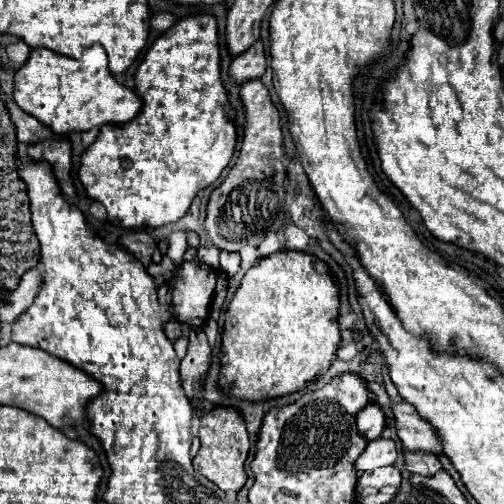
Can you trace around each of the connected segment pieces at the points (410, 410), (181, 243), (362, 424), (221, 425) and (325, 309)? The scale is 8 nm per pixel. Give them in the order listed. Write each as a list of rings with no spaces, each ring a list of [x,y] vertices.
[[[393,402],[391,408],[395,416],[397,436],[407,450],[427,450],[441,454],[441,440],[437,432],[425,420],[421,420],[417,410],[409,402]]]
[[[176,231],[169,236],[169,252],[167,256],[173,260],[173,262],[183,262],[183,254],[187,250],[187,238],[186,233],[183,231]]]
[[[367,404],[359,414],[357,414],[357,430],[365,436],[365,440],[375,440],[381,436],[385,428],[385,416],[379,406]]]
[[[213,408],[209,414],[201,416],[199,438],[201,438],[201,448],[193,458],[195,472],[203,474],[207,480],[211,480],[215,486],[219,486],[225,492],[227,490],[239,492],[247,482],[247,472],[243,464],[249,454],[247,428],[241,414],[233,408]]]
[[[295,250],[275,252],[257,260],[257,264],[243,276],[239,290],[225,310],[221,336],[223,358],[219,358],[219,388],[247,402],[281,398],[307,388],[313,380],[325,376],[331,362],[335,360],[335,352],[341,342],[337,316],[339,288],[321,260]]]

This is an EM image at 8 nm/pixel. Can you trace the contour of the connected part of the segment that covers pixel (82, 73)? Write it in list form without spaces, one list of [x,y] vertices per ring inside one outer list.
[[[101,44],[89,46],[81,58],[69,58],[63,54],[55,54],[45,48],[33,48],[29,60],[17,70],[15,74],[15,92],[13,100],[41,124],[53,130],[57,136],[65,136],[71,132],[87,132],[91,128],[101,128],[103,124],[121,124],[133,120],[141,108],[139,96],[131,90],[121,86],[107,68],[107,54]]]

